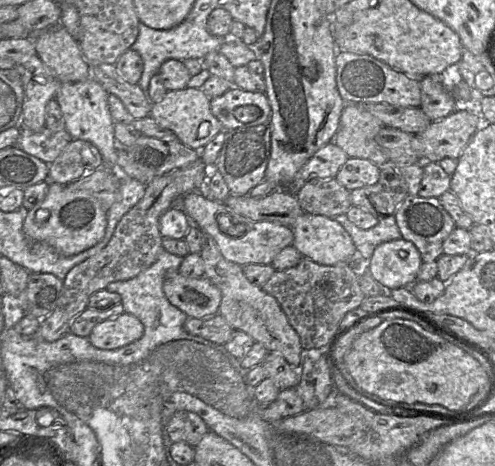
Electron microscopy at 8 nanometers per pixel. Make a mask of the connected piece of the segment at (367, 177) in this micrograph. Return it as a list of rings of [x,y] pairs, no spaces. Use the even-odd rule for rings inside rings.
[[[348,158],[339,169],[335,179],[349,191],[374,185],[380,177],[376,164],[361,158]]]

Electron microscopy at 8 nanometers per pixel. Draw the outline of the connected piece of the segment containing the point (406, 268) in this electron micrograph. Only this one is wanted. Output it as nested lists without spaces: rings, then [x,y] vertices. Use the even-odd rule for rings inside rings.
[[[403,238],[378,245],[365,267],[385,288],[411,287],[423,263],[417,247]]]

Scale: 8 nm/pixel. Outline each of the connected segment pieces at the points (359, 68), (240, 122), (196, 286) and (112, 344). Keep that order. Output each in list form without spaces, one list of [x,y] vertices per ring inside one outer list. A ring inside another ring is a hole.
[[[338,51],[335,63],[337,89],[346,103],[420,107],[420,78],[411,78],[368,54]]]
[[[233,85],[223,95],[210,99],[210,109],[224,130],[269,123],[271,117],[265,92],[245,91]]]
[[[178,271],[167,273],[163,292],[173,306],[190,318],[207,318],[219,313],[221,292],[205,276],[188,278]]]
[[[123,312],[115,318],[98,323],[87,338],[98,349],[113,350],[137,341],[143,333],[142,322]]]

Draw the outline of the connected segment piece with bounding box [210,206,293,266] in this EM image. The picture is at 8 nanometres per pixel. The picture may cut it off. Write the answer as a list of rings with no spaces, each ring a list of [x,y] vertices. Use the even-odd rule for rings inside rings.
[[[226,206],[226,210],[225,210],[224,212],[220,212],[220,213],[218,213],[218,214],[216,215],[216,223],[214,223],[214,232],[212,232],[212,233],[210,234],[210,236],[213,238],[213,240],[214,240],[215,243],[216,243],[216,245],[218,246],[218,248],[219,248],[221,254],[224,256],[224,258],[225,258],[226,260],[231,261],[231,262],[236,263],[236,264],[239,264],[239,265],[241,265],[241,266],[245,266],[245,265],[248,265],[248,264],[270,265],[270,264],[272,263],[273,259],[275,258],[275,256],[276,256],[283,248],[285,248],[285,247],[287,247],[287,246],[291,246],[291,245],[292,245],[292,242],[293,242],[293,232],[292,232],[291,227],[285,226],[285,225],[282,225],[282,224],[279,224],[279,223],[273,223],[273,222],[267,222],[267,221],[260,221],[260,222],[252,221],[252,220],[250,220],[250,219],[248,219],[248,218],[246,218],[246,217],[244,217],[244,216],[242,216],[242,215],[239,215],[239,214],[235,213],[235,212],[234,212],[230,207],[228,207],[228,206]],[[219,214],[228,214],[228,215],[230,216],[229,222],[230,222],[230,223],[233,223],[233,226],[230,226],[230,227],[227,227],[227,228],[226,228],[226,230],[228,231],[228,234],[226,234],[226,233],[220,231],[220,229],[219,229],[219,226],[218,226],[218,223],[217,223],[217,216],[218,216]]]

